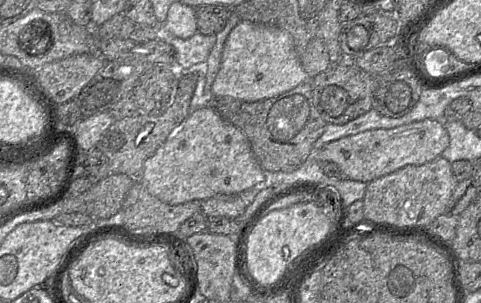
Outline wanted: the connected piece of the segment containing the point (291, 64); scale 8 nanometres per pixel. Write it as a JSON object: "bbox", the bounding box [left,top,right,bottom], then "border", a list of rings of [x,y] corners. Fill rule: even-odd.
{"bbox":[212,20,308,102],"border":[[[240,20],[230,31],[222,50],[221,63],[212,94],[245,102],[277,97],[308,81],[291,35],[284,29]]]}

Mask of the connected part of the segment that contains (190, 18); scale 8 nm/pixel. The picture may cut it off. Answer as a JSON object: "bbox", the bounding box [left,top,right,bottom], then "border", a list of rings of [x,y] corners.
{"bbox":[161,2,198,39],"border":[[[179,2],[172,3],[168,9],[165,22],[161,25],[161,34],[187,39],[196,32],[198,31],[195,8]]]}

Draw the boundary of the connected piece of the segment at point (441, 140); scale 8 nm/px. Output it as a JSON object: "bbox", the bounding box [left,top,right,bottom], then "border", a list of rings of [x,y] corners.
{"bbox":[311,119,449,183],"border":[[[424,119],[391,129],[368,130],[326,144],[311,158],[334,163],[342,176],[370,183],[407,165],[423,165],[441,156],[449,145],[449,135],[442,119]]]}

